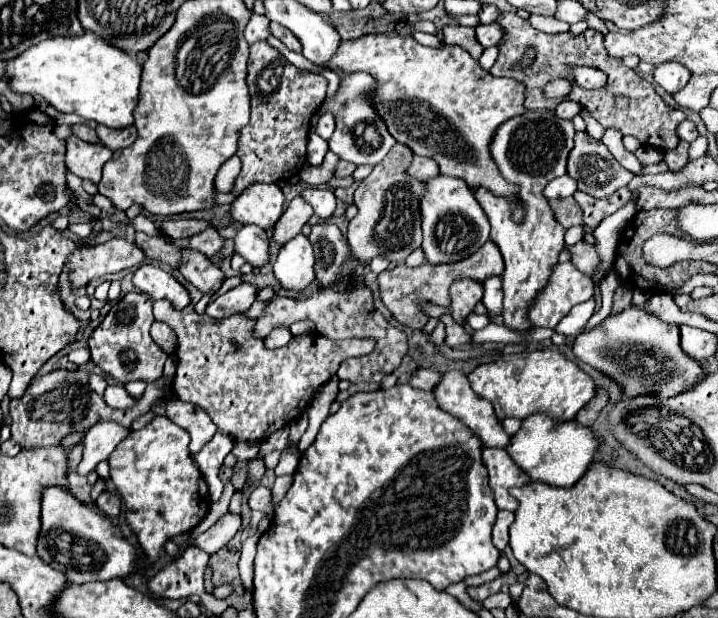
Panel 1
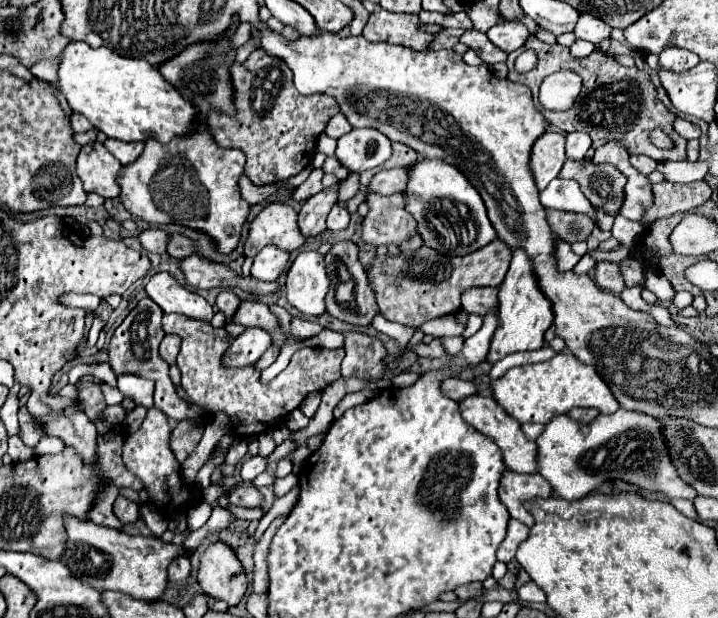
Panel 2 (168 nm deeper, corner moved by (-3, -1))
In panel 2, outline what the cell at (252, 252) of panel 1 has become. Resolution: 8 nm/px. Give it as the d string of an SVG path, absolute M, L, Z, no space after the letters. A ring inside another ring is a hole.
M270 245L264 247L256 257L252 265L252 277L260 281L276 281L282 273L286 273L290 263L290 255L280 251L278 247Z

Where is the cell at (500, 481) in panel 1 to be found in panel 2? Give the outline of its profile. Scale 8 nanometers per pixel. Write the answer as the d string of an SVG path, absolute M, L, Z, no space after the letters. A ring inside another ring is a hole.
M512 471L504 473L500 481L500 501L508 507L510 515L522 521L526 527L534 525L534 517L526 511L524 501L536 497L552 497L550 483L542 475L514 475Z

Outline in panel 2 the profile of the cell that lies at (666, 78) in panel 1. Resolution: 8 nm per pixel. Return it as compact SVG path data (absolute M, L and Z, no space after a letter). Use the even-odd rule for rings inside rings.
M668 47L660 53L660 67L664 69L672 69L672 71L686 71L690 67L694 67L700 59L684 49L678 47Z

